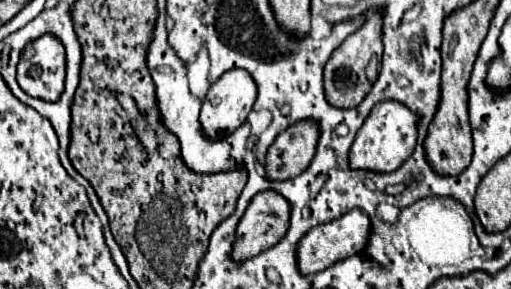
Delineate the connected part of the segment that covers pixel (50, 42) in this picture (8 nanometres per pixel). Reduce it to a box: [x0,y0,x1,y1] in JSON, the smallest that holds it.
[18,35,64,101]

